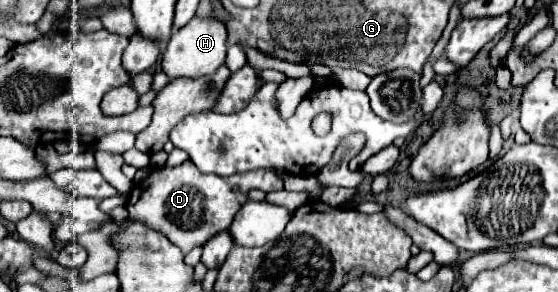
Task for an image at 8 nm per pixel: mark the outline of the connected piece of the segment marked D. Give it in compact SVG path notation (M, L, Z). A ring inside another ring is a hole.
M188 159L176 167L154 167L144 181L132 187L126 209L132 221L140 221L150 229L164 233L186 255L194 247L204 247L204 241L210 241L216 233L226 231L252 189L270 193L284 187L282 179L278 179L270 169L254 169L248 173L236 173L232 177L220 177L200 173Z

